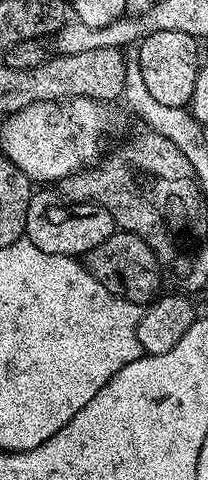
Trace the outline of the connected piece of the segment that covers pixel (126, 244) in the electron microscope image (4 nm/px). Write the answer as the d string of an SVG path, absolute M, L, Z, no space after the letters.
M114 230L113 235L107 237L107 241L103 241L103 245L95 245L95 249L87 252L83 262L91 277L95 277L95 281L99 281L103 289L121 299L148 305L162 294L163 268L156 253L151 249L151 245L147 245L147 241L129 231Z

